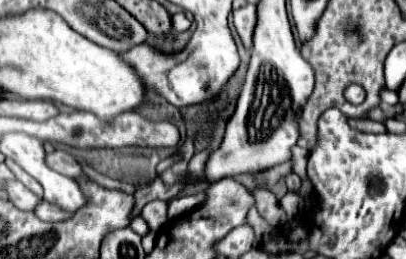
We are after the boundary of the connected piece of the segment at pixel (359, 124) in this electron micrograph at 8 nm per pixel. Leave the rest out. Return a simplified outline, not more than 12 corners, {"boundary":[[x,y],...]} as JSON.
{"boundary":[[349,119],[358,131],[384,133],[382,123],[370,119]]}

